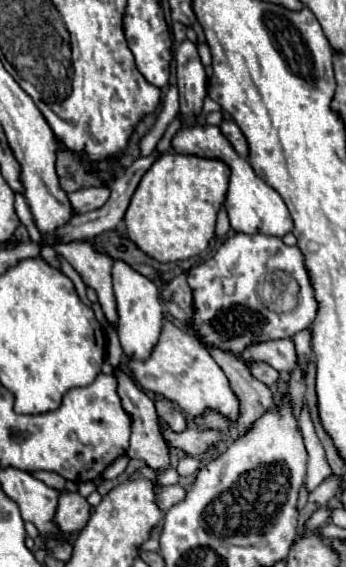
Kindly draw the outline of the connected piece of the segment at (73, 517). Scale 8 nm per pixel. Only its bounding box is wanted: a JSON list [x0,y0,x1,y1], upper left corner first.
[53,489,91,535]

